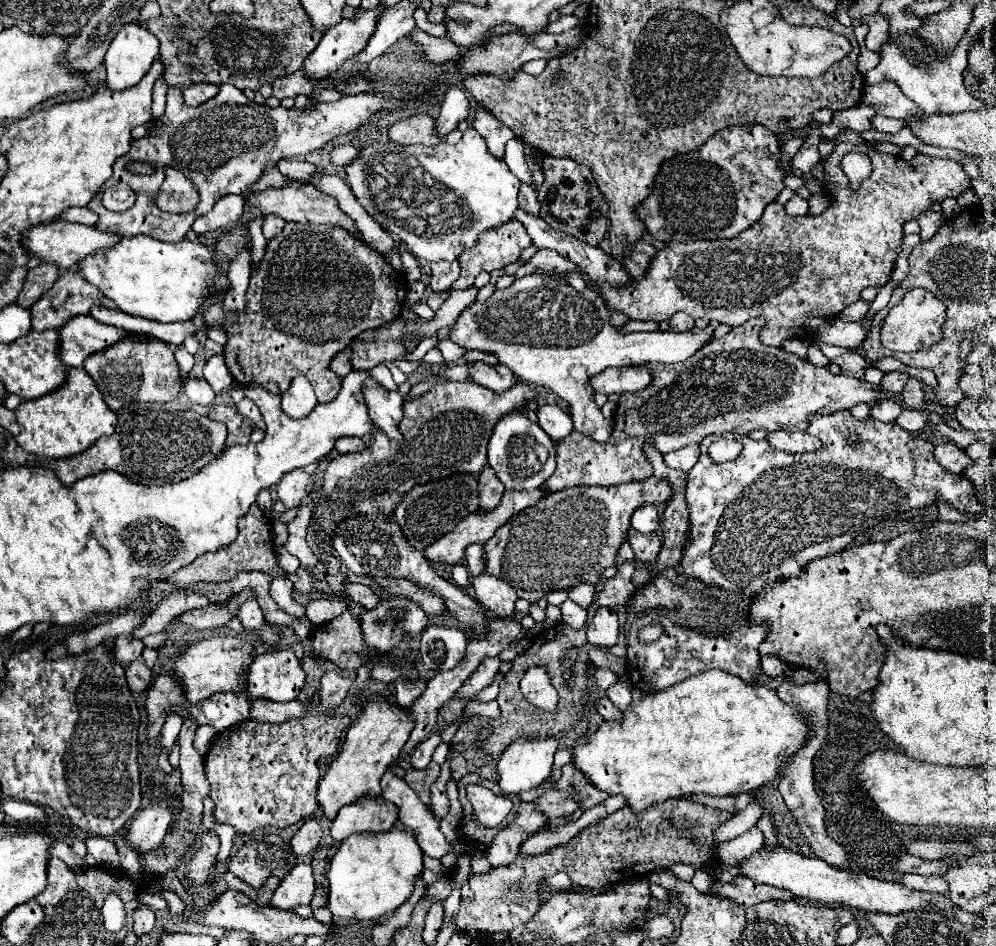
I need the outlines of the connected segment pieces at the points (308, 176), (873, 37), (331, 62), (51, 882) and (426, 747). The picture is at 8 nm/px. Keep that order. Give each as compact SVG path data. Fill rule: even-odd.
M299 159L279 161L277 169L279 169L285 177L295 179L295 181L299 181L299 177L303 177L303 183L311 183L311 181L319 175L319 171L317 171L315 165L311 165L311 163L307 163L307 161L299 161Z
M873 13L873 15L865 15L861 19L863 25L869 27L869 33L865 37L865 45L871 49L871 51L877 51L881 49L881 43L883 39L887 37L887 27L889 27L889 21L881 15L881 13Z
M383 3L373 9L373 11L363 11L363 9L357 9L355 11L355 17L353 19L343 19L339 25L327 29L323 33L323 39L319 41L319 45L315 47L315 51L305 59L303 63L303 71L305 75L311 79L311 81L319 81L319 79L325 79L327 75L335 73L343 61L347 61L349 57L353 57L355 53L359 53L363 49L363 45L367 45L367 37L371 35L371 29L375 29L375 17L379 17L379 9L383 9Z
M51 857L47 863L47 887L35 897L35 901L45 905L57 905L61 897L77 887L75 873L57 857Z
M439 731L433 733L433 735L429 735L429 737L427 737L423 743L419 743L417 749L411 753L409 763L411 763L415 769L425 769L425 767L431 763L431 757L433 757L433 753L435 753L435 749L437 749L439 743L441 743L441 733L439 733Z

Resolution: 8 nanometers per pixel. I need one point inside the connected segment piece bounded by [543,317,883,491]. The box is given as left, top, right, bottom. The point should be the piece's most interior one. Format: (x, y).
(736, 383)

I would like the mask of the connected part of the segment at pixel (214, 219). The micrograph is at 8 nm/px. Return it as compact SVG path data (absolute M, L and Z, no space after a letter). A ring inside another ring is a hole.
M223 197L219 199L213 209L201 217L195 219L191 231L199 233L207 233L207 231L219 231L225 229L233 223L237 223L237 219L243 213L243 205L245 205L245 197Z

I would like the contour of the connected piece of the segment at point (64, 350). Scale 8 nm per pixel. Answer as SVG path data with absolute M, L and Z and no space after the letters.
M91 315L69 319L59 331L59 359L67 367L83 367L83 361L97 349L107 349L123 339L127 331L95 321Z

